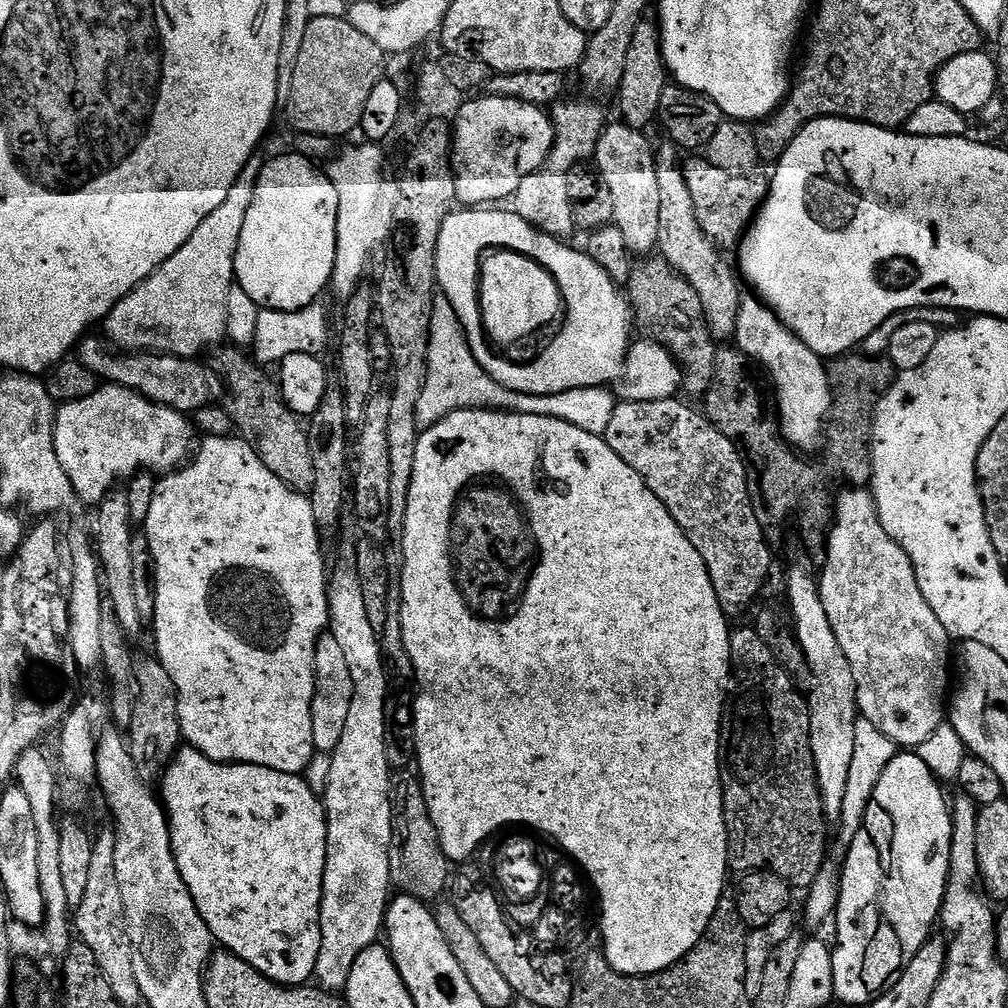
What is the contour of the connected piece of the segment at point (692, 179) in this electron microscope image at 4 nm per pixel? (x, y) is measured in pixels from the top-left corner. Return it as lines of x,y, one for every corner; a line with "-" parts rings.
707,158
692,160
683,165
686,186
690,190
690,198
694,200
694,214
698,218
698,226
706,234
706,238
717,248
735,249
738,241
743,239
745,230
757,215
756,208
765,203
770,194
770,180
761,174
735,176
726,170
718,170

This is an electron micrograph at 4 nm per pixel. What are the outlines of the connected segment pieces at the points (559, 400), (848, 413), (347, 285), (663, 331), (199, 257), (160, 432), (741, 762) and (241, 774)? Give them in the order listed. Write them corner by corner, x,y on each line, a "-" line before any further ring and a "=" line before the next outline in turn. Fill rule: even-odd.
443,294
433,299
430,314
428,369
416,410
417,422
421,429
434,427
440,420
445,420
450,413
459,412
461,408
482,408
558,418
570,426
578,426
578,430
586,430
586,434
603,436
606,426
610,426
610,417
613,416
617,403
618,397
615,391
607,387
566,390
553,396
531,396
515,392
494,382
474,358
468,339
465,338
448,299
=
863,354
835,357
827,365
827,370
832,385
832,410
826,428
826,443
822,448
824,468
832,476
849,480
849,485
864,486
872,478
872,427
876,407
898,373
887,358
=
361,143
346,149
340,157
337,155
327,165
329,168
326,168
328,180
338,194
336,265
332,271
330,292
340,302
351,300
365,283
364,271
372,260
372,251
379,244
381,247
390,235
392,211
396,201
396,180
388,177
383,147
379,143
=
648,258
633,267
632,277
626,285
626,299
632,309
635,331
637,333
640,332
639,335
643,339
653,340
661,344
680,365
683,391
685,393
688,391
690,395
696,396
696,398
705,396
708,393
709,386
712,384
718,344
717,341
712,339
712,334
707,327
703,323
698,322
698,320
696,324
695,318
692,317
692,308
694,312
700,306
698,294
694,294
694,288
677,274
663,258
=
254,155
250,162
246,162
222,206
218,206
218,210
214,210
214,214
190,234
186,246
162,262
154,274
147,276
129,296
114,306
114,310
110,310
102,328
108,331
107,339
113,345
116,343
117,349
128,354
196,358
201,355
199,352
215,349
221,343
219,340
225,339
226,298
230,298
236,279
238,238
242,238
246,210
250,210
250,202
254,202
254,190
266,163
262,156
=
100,386
94,394
90,394
90,398
59,405
52,433
58,462
72,483
81,505
99,506
105,496
117,487
116,480
124,482
143,471
153,474
177,471
194,452
194,425
185,413
150,402
145,396
119,386
=
751,627
735,629
730,638
732,651
732,671
730,683
726,688
724,713
720,715
720,785
722,786
722,802
724,803
724,821
728,835
728,867
733,873
772,872
788,883
789,889
807,890
818,878
818,874
826,866
824,860
824,824
826,817
820,787
816,777
816,767
810,746
810,722
808,721
808,701
803,695
796,693
792,685
793,677
786,671
785,665
778,659
777,653
768,645
767,640
756,633
=
184,746
172,757
172,763
164,769
159,781
159,795
168,818
168,834
172,839
172,853
178,870
198,906
198,914
212,931
212,939
221,949
232,952
267,980
285,986
304,986
315,977
316,959
322,942
320,933
320,903
324,889
324,867
326,866
326,838
328,837
328,815
324,812
323,799
308,785
303,775
295,776
278,770
263,768
257,764
222,764
206,758
196,748

